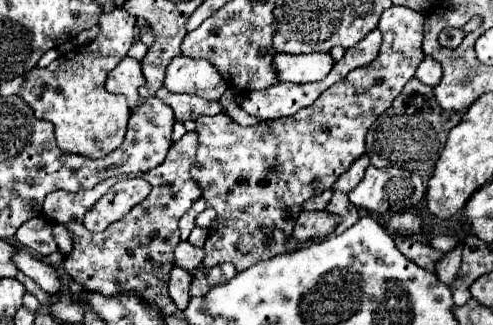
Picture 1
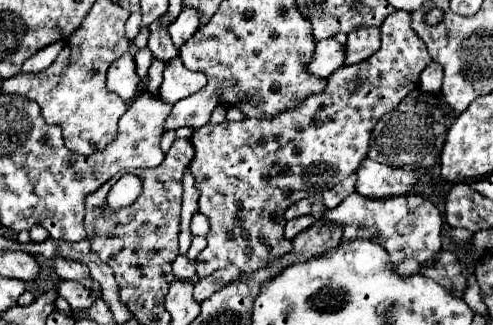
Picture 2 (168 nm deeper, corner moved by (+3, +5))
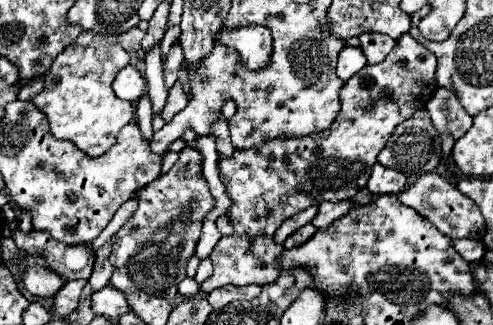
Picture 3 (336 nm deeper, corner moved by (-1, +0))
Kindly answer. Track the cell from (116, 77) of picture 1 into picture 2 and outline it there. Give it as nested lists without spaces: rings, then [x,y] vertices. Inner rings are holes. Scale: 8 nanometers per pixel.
[[[125,52],[121,58],[117,58],[109,70],[107,70],[107,88],[115,94],[119,94],[125,102],[129,102],[137,94],[139,76],[135,70],[135,60],[129,52]]]

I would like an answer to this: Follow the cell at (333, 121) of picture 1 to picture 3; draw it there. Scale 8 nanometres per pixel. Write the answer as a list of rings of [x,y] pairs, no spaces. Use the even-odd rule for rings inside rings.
[[[407,33],[397,41],[395,49],[391,55],[387,55],[385,61],[363,67],[363,71],[345,83],[341,91],[341,111],[327,131],[321,131],[319,135],[307,135],[307,139],[273,139],[271,143],[263,143],[263,147],[255,147],[251,151],[235,151],[233,159],[219,159],[219,175],[233,199],[233,207],[227,211],[227,215],[231,215],[231,221],[235,223],[235,235],[219,239],[211,253],[215,273],[201,285],[201,291],[211,293],[213,289],[225,285],[243,287],[251,283],[273,283],[279,277],[275,259],[283,251],[283,247],[273,241],[273,233],[285,219],[301,213],[309,205],[321,205],[323,201],[339,203],[351,199],[359,189],[365,187],[371,175],[371,167],[377,163],[377,155],[385,147],[395,127],[409,119],[417,109],[425,107],[423,93],[429,91],[435,83],[435,67],[435,55]]]

